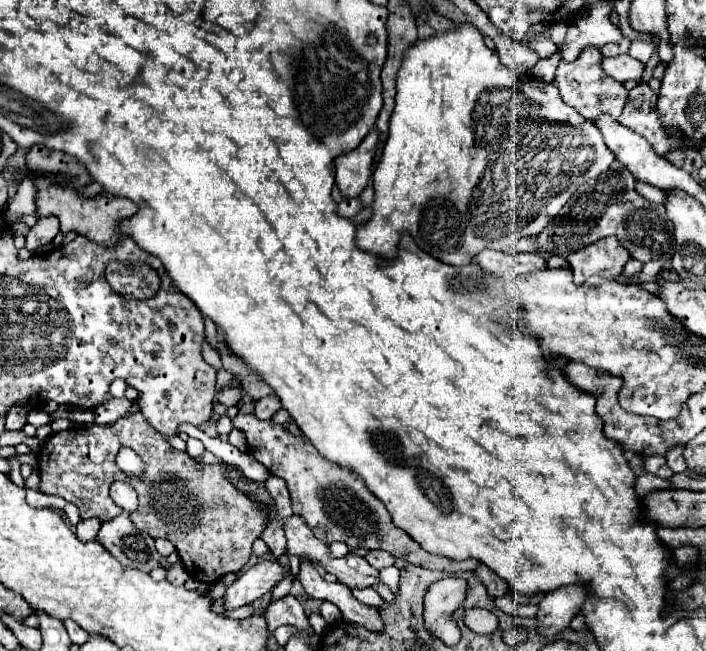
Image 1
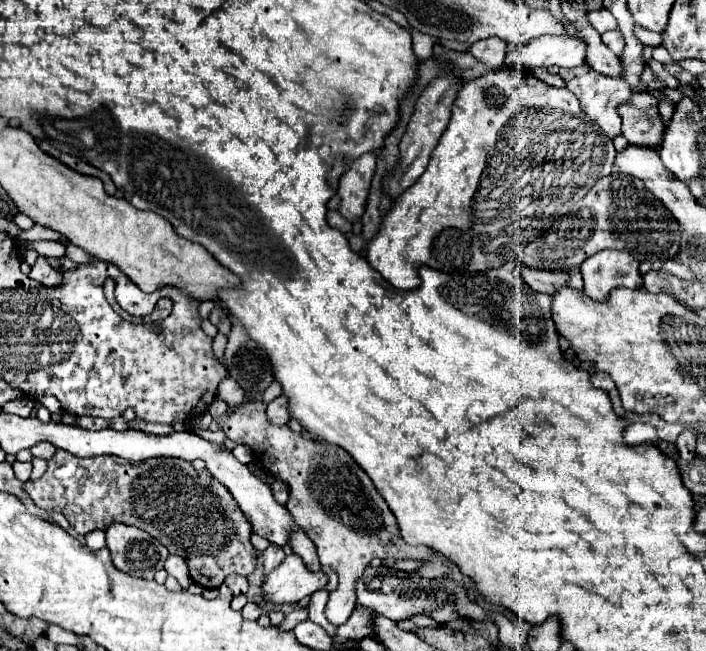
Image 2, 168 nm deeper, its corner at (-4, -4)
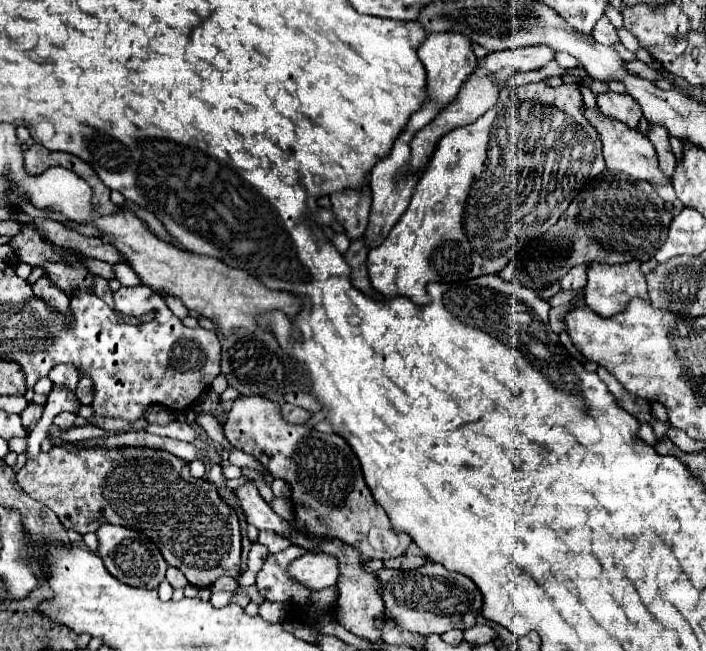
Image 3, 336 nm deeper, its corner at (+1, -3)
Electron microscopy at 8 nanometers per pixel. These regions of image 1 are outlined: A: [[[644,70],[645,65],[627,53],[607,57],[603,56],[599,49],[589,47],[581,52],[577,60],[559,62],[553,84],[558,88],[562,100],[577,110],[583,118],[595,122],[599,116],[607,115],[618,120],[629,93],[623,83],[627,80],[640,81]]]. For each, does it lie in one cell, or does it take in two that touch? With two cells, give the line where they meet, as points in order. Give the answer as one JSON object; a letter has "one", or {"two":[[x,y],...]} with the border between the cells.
{"A":{"two":[[602,55],[600,59],[601,68],[608,75],[622,83]]}}

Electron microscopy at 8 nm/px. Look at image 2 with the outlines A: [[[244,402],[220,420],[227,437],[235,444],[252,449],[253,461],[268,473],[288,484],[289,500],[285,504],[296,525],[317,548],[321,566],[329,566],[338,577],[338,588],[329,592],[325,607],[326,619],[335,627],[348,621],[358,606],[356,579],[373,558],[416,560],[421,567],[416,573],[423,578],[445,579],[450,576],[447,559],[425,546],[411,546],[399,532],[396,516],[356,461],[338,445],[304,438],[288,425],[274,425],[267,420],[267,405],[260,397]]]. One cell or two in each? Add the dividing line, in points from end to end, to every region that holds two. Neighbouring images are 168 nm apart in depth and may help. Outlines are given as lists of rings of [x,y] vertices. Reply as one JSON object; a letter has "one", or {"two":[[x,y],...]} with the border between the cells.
{"A":"one"}

